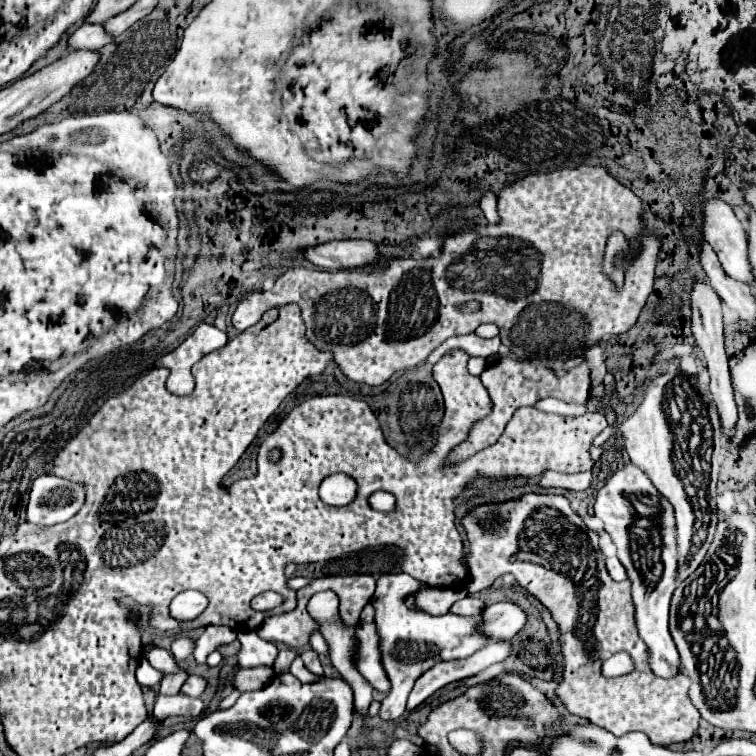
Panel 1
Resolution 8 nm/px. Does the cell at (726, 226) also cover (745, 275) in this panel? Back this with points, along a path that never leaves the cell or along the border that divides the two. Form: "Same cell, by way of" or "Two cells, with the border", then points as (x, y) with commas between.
Same cell, by way of (733, 250)

